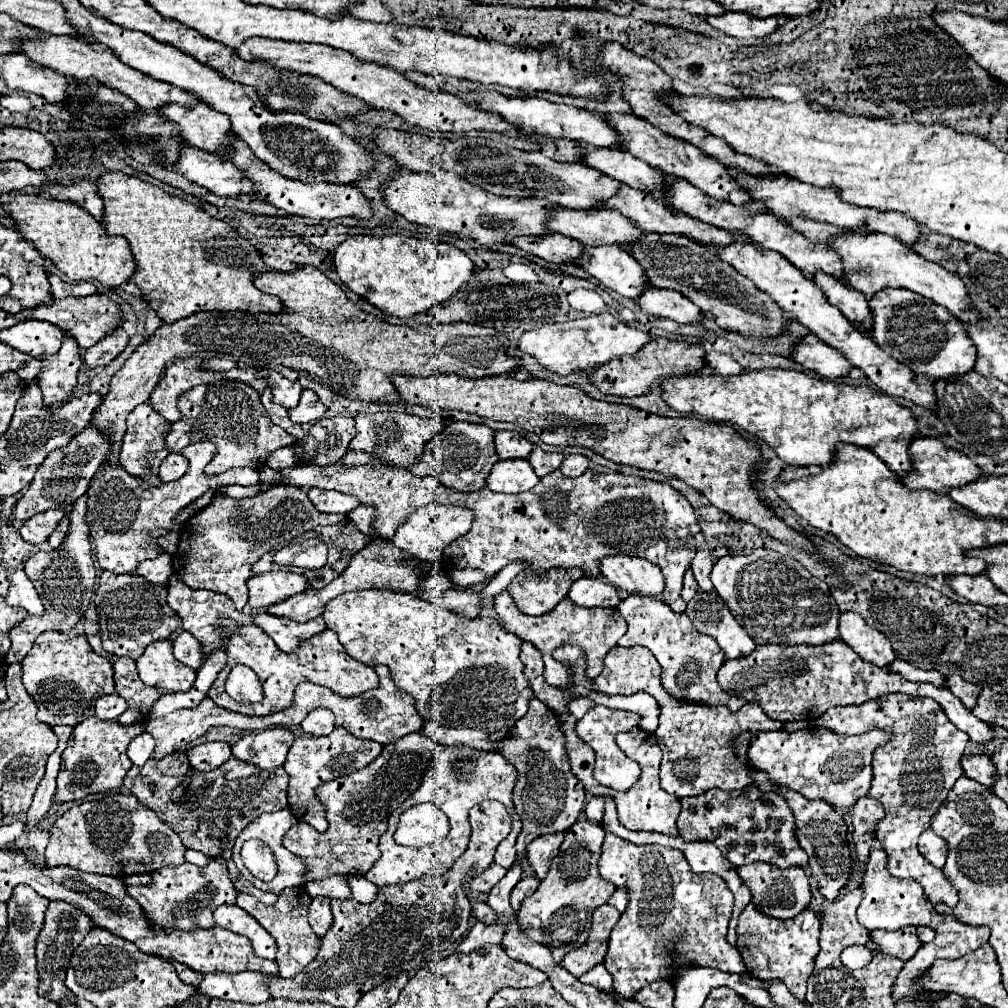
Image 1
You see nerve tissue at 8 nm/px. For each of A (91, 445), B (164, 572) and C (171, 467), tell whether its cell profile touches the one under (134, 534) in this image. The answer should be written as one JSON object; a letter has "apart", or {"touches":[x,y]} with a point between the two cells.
{"A":{"touches":[92,479]},"B":{"touches":[147,560]},"C":{"touches":[179,478]}}

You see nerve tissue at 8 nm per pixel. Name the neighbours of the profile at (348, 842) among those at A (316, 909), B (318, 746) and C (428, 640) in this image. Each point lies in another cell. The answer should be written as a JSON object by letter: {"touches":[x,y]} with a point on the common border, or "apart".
{"A":"apart","B":{"touches":[324,805]},"C":{"touches":[432,738]}}

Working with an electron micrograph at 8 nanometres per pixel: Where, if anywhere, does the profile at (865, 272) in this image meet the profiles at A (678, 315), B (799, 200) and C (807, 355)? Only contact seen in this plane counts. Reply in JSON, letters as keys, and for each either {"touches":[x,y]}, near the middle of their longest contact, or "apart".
{"A":"apart","B":{"touches":[881,233]},"C":"apart"}

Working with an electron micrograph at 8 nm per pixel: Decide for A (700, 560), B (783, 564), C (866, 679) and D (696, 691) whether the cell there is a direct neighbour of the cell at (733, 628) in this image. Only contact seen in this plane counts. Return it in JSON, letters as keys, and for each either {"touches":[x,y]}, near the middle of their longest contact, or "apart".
{"A":{"touches":[705,590]},"B":{"touches":[734,617]},"C":{"touches":[742,655]},"D":{"touches":[705,634]}}

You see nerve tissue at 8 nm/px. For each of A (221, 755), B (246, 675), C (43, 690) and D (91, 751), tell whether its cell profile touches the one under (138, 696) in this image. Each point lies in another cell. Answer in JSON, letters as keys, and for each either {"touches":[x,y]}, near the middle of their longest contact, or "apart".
{"A":"apart","B":"apart","C":{"touches":[113,677]},"D":{"touches":[129,724]}}

